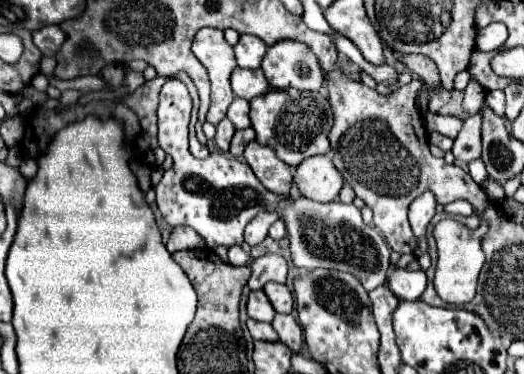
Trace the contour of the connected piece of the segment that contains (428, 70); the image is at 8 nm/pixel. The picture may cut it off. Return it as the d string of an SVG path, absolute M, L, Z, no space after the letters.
M393 52L393 56L395 56L395 60L399 60L405 68L409 68L413 74L417 74L425 82L425 88L417 96L417 102L419 102L417 106L419 106L421 112L425 112L425 108L429 106L429 100L433 96L433 90L441 88L441 86L437 86L439 84L437 66L433 64L433 60L429 60L423 54L399 54L399 52Z

